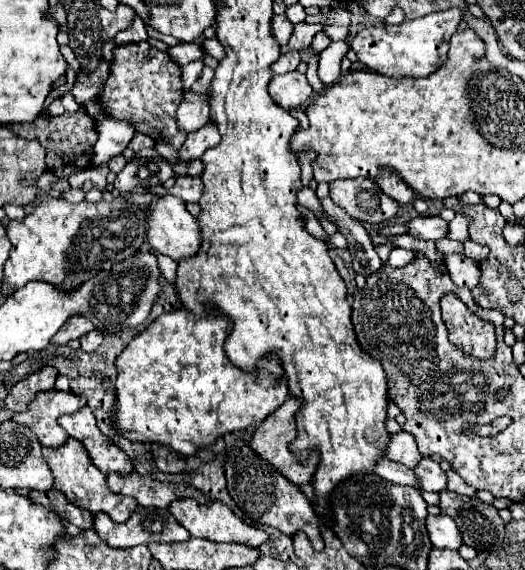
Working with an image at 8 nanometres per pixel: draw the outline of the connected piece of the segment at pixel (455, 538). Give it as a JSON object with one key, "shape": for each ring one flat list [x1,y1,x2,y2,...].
{"shape":[[428,514,426,516,426,530,430,534,432,546,436,546,436,548,456,550,462,544,460,530,456,528,454,520,450,516,446,516,446,514,438,514,438,516]]}

